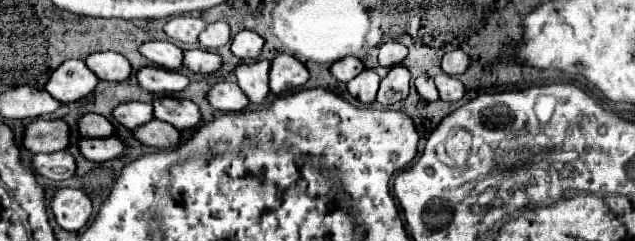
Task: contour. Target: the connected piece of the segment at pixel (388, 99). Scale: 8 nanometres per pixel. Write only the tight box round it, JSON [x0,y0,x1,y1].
[376,64,410,106]

